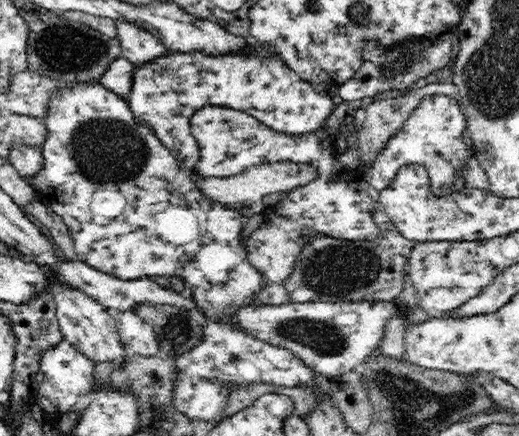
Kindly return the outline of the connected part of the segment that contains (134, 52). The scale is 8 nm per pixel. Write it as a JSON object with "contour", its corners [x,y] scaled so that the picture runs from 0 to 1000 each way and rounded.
{"contour":[[[224,50],[227,80],[237,99],[237,126],[264,158],[299,144],[303,135],[322,135],[329,117],[318,110],[295,80],[287,80],[249,53]]]}

